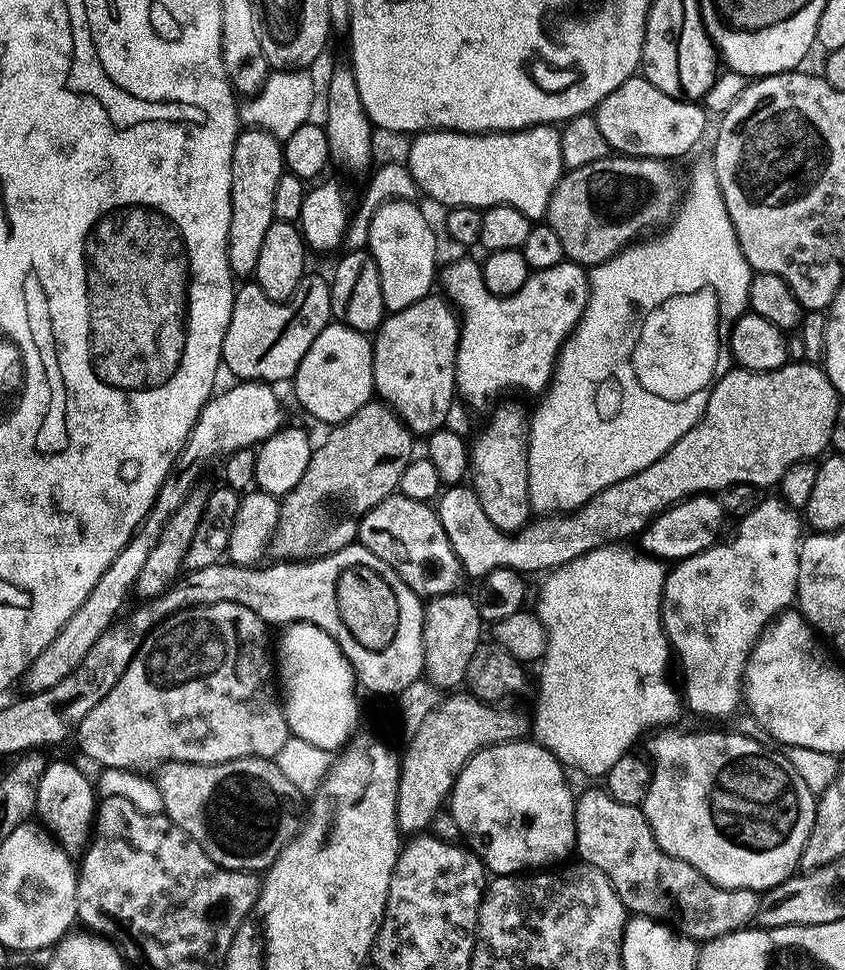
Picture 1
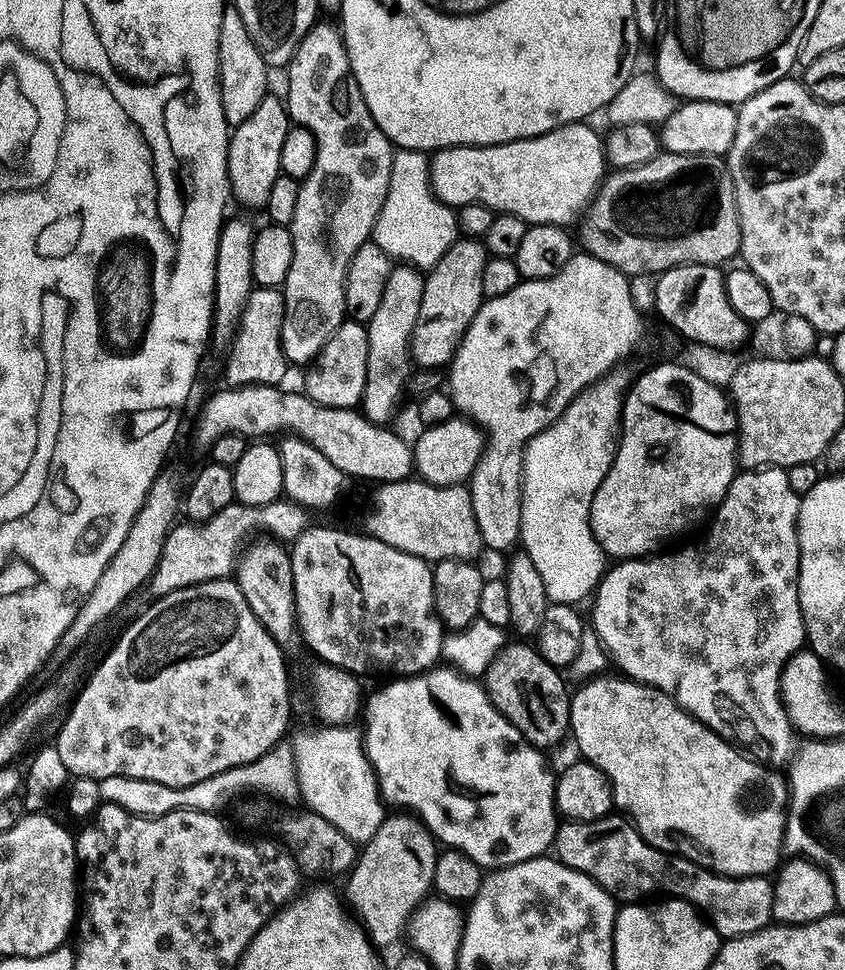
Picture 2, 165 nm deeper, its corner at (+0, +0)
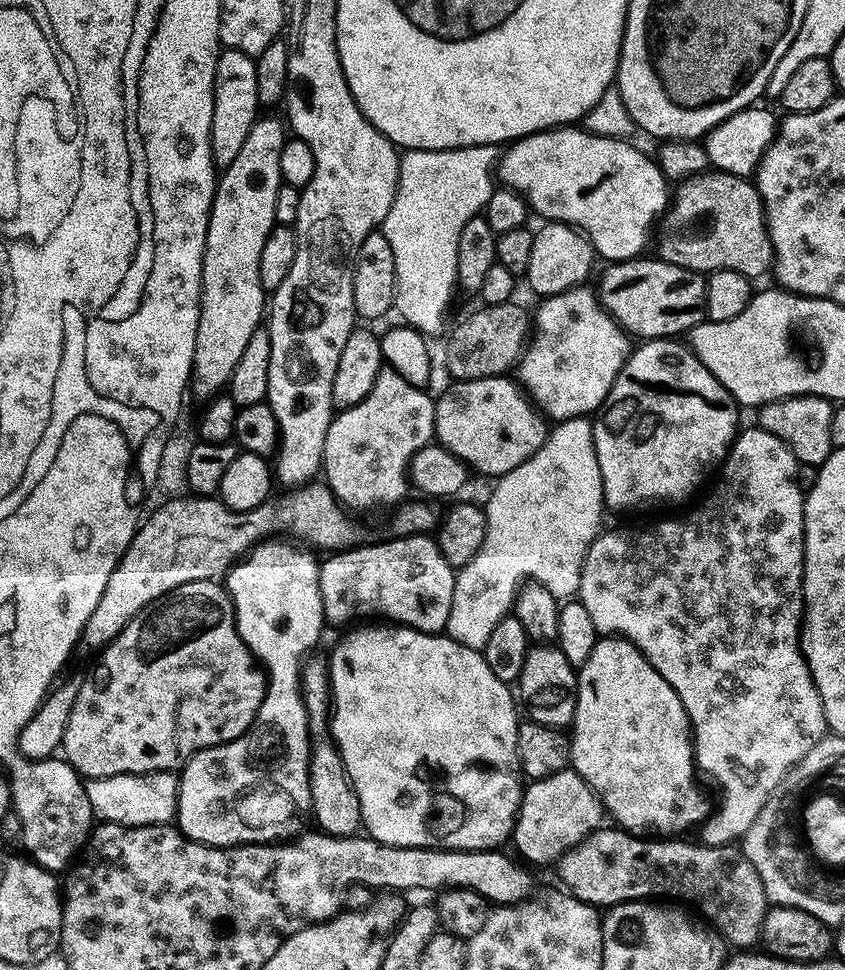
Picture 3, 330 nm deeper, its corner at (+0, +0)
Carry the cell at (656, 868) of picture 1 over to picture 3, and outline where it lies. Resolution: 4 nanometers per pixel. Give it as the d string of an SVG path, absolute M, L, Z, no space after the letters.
M601 827L600 831L578 845L574 851L568 852L559 862L560 880L568 887L565 889L576 899L601 910L611 910L617 904L637 902L693 904L705 916L703 919L719 935L723 936L733 949L736 947L736 950L752 950L755 949L752 948L755 944L761 943L764 935L764 923L770 911L768 895L758 870L754 870L754 866L743 854L724 846L703 846L704 848L702 848L698 844L682 844L678 841L681 839L678 838L641 838L639 835L623 831L619 827L608 827Z

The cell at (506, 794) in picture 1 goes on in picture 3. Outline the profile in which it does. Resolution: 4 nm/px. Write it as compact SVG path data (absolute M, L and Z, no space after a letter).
M403 626L384 627L388 628L360 628L357 632L350 633L330 652L334 705L331 735L358 794L367 835L391 848L430 848L446 852L490 852L499 849L504 846L500 844L507 840L509 843L513 839L516 818L520 814L520 805L524 802L526 791L518 754L522 716L516 713L518 700L513 689L494 678L494 670L490 670L490 662L486 662L483 651L462 646L447 634L415 632L414 629Z

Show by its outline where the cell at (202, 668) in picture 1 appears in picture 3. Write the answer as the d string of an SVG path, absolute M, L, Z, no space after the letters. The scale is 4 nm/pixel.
M214 580L190 582L162 599L156 600L148 608L143 608L122 630L120 637L103 649L100 665L88 676L74 703L73 713L70 714L69 724L66 726L65 738L62 747L63 759L72 764L74 770L79 772L85 781L105 780L119 776L149 776L155 772L179 773L202 750L217 748L223 744L234 742L242 738L256 721L257 714L262 710L262 702L268 693L268 678L262 671L252 651L240 636L236 628L236 608L232 605L232 598L223 583Z

